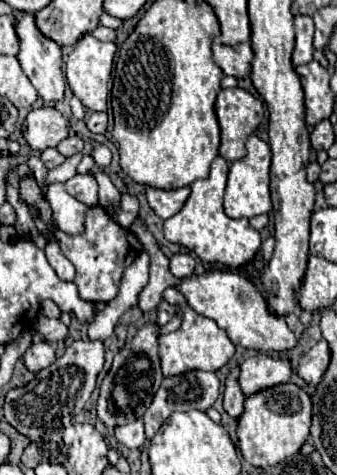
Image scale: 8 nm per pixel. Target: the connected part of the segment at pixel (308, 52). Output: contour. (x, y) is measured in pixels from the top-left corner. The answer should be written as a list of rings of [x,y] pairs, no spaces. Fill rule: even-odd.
[[[295,16],[295,50],[293,66],[313,60],[313,20],[309,16]]]

